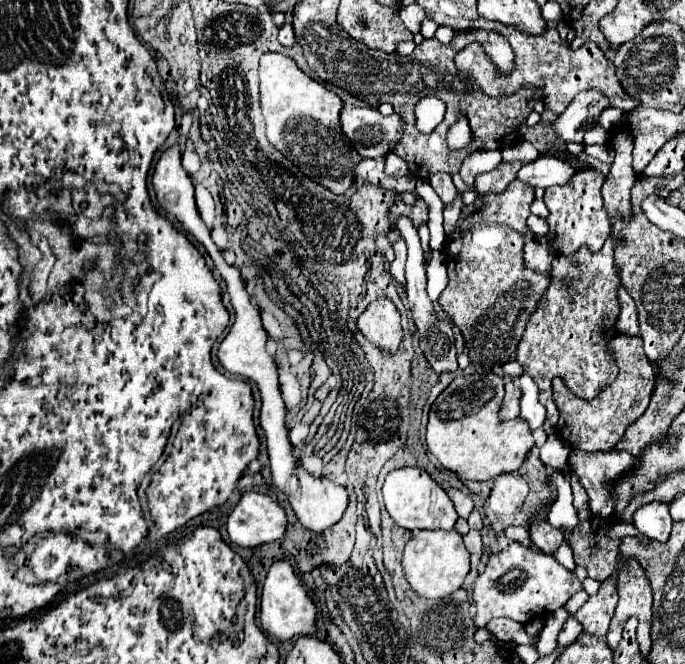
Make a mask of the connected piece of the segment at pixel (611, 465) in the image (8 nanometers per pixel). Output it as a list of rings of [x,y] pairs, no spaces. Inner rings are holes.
[[[571,450],[569,468],[577,474],[581,486],[589,494],[591,512],[601,518],[611,518],[613,502],[605,490],[609,482],[619,478],[629,466],[633,466],[633,454],[625,450]]]

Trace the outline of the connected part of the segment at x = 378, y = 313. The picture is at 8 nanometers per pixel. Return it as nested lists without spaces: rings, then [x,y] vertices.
[[[379,296],[357,318],[357,328],[383,354],[393,356],[393,352],[397,352],[403,340],[403,328],[399,316],[401,314],[395,308],[395,304],[387,296]]]

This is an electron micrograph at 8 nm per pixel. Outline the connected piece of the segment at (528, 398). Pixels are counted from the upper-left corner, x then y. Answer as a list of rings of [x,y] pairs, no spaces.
[[[523,374],[519,378],[519,386],[523,390],[519,416],[529,424],[531,430],[537,430],[545,422],[545,406],[539,404],[539,388],[529,374]]]

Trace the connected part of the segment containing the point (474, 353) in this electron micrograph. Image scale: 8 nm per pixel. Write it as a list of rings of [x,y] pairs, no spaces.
[[[475,224],[461,240],[459,252],[447,260],[447,288],[439,304],[461,330],[469,360],[483,368],[503,366],[515,356],[525,324],[541,304],[549,278],[523,264],[523,236],[509,226]]]

